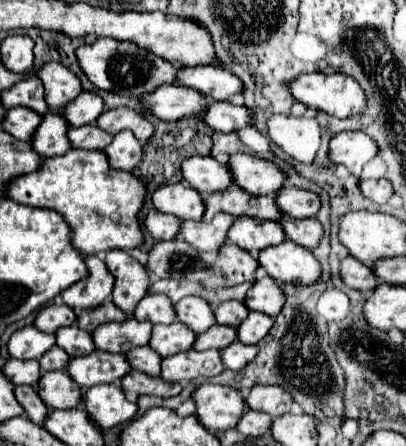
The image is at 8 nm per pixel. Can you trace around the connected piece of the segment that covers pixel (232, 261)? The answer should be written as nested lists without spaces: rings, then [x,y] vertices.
[[[226,242],[220,250],[220,256],[214,264],[210,264],[210,276],[202,282],[206,288],[220,288],[220,286],[236,286],[244,282],[254,282],[258,258],[250,252],[242,250],[240,246]]]

